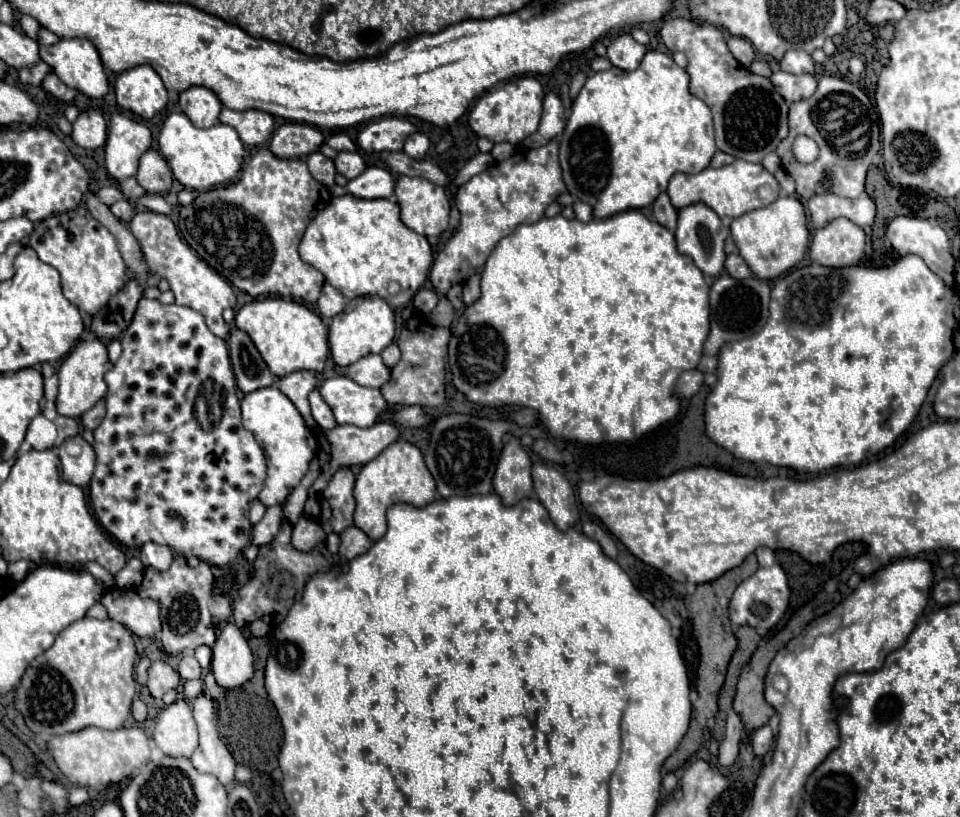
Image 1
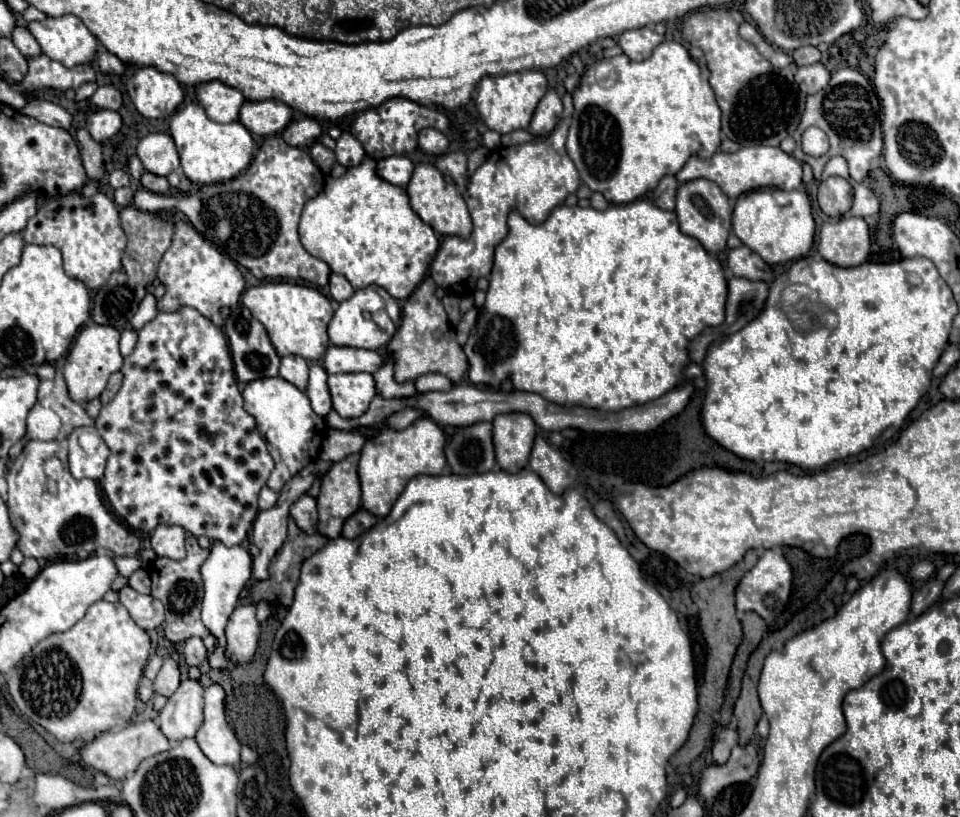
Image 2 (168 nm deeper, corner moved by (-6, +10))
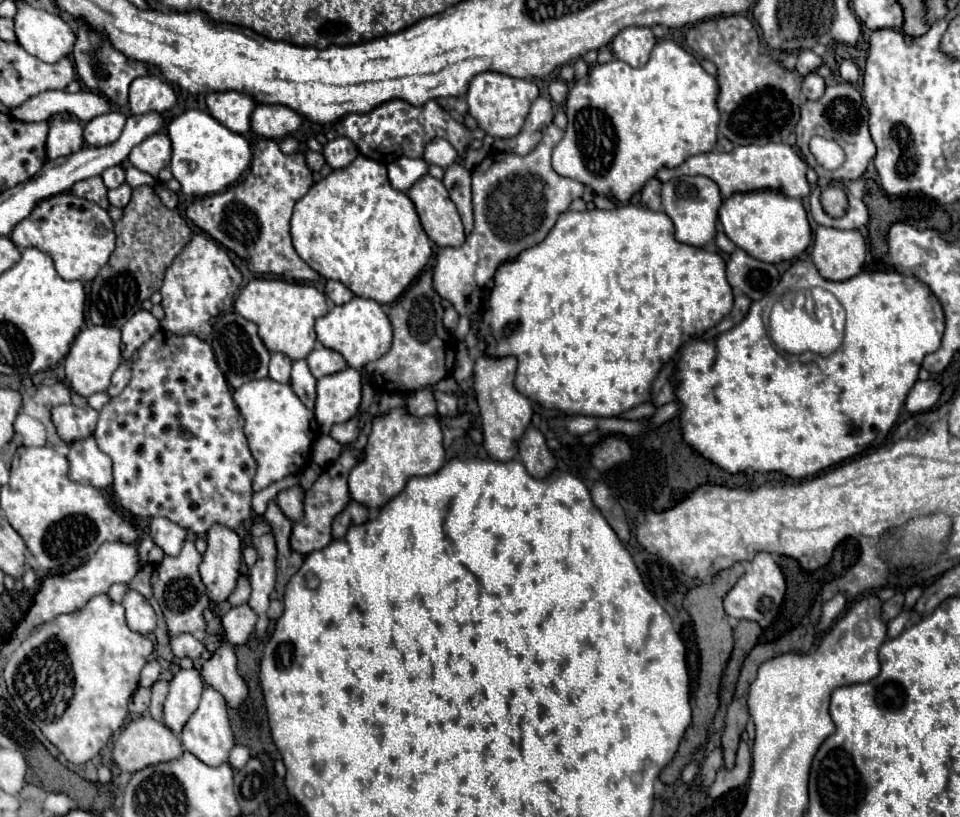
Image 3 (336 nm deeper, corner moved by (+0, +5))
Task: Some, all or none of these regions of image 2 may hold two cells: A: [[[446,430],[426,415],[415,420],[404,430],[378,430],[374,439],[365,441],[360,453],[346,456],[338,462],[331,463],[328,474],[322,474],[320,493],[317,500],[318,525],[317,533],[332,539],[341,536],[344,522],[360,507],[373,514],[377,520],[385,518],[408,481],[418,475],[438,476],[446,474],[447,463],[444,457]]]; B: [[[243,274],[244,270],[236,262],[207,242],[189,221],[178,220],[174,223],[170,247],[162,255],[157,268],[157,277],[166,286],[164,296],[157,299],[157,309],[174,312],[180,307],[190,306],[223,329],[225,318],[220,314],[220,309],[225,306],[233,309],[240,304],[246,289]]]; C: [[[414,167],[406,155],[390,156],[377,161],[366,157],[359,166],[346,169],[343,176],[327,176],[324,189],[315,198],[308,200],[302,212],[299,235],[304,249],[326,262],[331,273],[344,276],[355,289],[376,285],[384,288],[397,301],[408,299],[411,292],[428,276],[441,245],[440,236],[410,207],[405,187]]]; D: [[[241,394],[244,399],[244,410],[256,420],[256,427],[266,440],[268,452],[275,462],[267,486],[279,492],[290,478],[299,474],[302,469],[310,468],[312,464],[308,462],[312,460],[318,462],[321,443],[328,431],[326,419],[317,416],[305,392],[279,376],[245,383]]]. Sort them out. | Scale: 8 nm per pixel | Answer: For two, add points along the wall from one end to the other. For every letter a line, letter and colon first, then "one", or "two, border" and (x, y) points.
A: two, border (358, 453), (360, 456), (357, 465), (357, 476), (360, 487), (361, 506)
B: one
C: two, border (377, 161), (375, 163), (375, 171), (381, 177), (391, 183), (404, 187)
D: one

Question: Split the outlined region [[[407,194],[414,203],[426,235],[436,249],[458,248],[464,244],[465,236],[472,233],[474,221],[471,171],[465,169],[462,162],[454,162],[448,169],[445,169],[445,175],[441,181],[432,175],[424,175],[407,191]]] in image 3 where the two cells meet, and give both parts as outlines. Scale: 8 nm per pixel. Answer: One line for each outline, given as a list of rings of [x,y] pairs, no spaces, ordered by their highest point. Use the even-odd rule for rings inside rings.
[[[457,161],[445,169],[445,175],[441,181],[444,182],[452,202],[457,207],[464,226],[465,236],[470,235],[474,228],[471,171],[465,169],[462,162]]]
[[[424,175],[414,186],[407,191],[408,197],[413,201],[420,222],[426,235],[436,249],[445,247],[458,248],[465,242],[464,226],[456,205],[452,202],[449,192],[443,181],[435,179],[432,175]]]

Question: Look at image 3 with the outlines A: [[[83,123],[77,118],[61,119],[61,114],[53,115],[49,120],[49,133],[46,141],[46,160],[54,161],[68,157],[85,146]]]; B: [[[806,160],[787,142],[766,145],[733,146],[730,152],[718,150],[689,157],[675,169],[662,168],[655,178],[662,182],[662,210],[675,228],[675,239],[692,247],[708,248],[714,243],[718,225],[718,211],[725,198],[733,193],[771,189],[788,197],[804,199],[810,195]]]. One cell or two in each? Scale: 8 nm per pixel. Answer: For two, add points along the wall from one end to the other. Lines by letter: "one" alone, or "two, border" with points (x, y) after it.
A: one
B: two, border (663, 184), (675, 175), (704, 174), (715, 183), (724, 198)

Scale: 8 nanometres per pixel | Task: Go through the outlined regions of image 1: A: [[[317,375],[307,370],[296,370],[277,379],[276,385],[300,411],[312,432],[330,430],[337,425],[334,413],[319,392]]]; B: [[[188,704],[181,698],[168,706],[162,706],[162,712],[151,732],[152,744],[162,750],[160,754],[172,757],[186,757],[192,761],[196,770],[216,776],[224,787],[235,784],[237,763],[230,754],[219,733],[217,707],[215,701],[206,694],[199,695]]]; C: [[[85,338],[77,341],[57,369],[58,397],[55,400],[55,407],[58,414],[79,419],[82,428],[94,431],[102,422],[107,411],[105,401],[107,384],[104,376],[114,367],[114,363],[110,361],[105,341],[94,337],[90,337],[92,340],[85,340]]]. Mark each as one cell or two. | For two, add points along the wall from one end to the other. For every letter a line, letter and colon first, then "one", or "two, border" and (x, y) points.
A: two, border (317, 387), (314, 387), (309, 392), (307, 399), (311, 415), (320, 429)
B: two, border (190, 704), (192, 717), (198, 733), (197, 746), (190, 758)
C: two, border (104, 397), (102, 396), (98, 399), (80, 419)

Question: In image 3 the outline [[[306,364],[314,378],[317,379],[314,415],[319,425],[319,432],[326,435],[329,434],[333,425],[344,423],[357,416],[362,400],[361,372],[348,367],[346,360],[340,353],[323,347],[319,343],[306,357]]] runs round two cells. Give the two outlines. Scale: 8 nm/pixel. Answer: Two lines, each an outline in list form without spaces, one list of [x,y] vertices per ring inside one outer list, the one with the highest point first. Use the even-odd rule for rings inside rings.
[[[319,343],[310,351],[308,357],[306,357],[306,364],[317,380],[320,379],[320,377],[325,377],[325,375],[338,373],[348,367],[346,360],[340,353],[337,353],[333,349],[323,347],[323,345]]]
[[[346,367],[338,373],[325,375],[320,377],[316,384],[316,403],[314,407],[314,415],[319,425],[321,434],[329,434],[331,427],[335,424],[349,421],[352,417],[357,416],[362,400],[362,376],[361,372]]]

